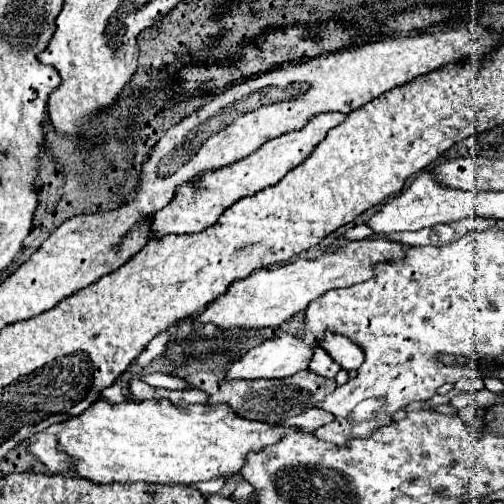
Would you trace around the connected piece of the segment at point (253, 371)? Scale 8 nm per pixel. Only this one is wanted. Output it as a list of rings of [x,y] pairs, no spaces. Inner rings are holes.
[[[279,335],[275,339],[267,339],[261,345],[249,349],[245,355],[241,355],[227,371],[225,379],[283,379],[291,377],[301,369],[307,369],[309,359],[311,359],[313,347],[303,343],[303,339],[293,337],[293,335]]]

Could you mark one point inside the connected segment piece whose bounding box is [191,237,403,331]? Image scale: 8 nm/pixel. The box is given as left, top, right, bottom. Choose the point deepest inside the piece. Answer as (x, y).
(268, 297)

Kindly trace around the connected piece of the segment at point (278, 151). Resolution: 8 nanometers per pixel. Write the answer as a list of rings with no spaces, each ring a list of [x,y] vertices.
[[[319,113],[311,117],[305,129],[291,131],[267,141],[255,153],[251,153],[251,157],[243,157],[243,161],[235,161],[235,165],[227,165],[227,169],[211,169],[211,173],[203,173],[199,181],[179,185],[171,203],[149,217],[151,239],[161,239],[169,233],[201,233],[213,227],[227,207],[247,195],[255,195],[265,187],[279,183],[295,165],[299,165],[307,157],[307,153],[315,149],[317,143],[325,139],[327,131],[337,127],[343,119],[345,117],[341,113]]]

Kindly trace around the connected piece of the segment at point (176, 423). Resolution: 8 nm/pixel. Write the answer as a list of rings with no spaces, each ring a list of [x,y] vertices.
[[[105,399],[93,403],[79,417],[65,423],[65,429],[57,435],[59,449],[75,457],[75,473],[93,483],[167,483],[167,485],[191,485],[197,481],[223,479],[229,481],[241,473],[251,451],[259,451],[267,445],[275,445],[287,433],[297,429],[285,425],[273,425],[265,421],[243,419],[233,413],[229,405],[189,405],[177,407],[171,401],[123,401],[109,405]]]

